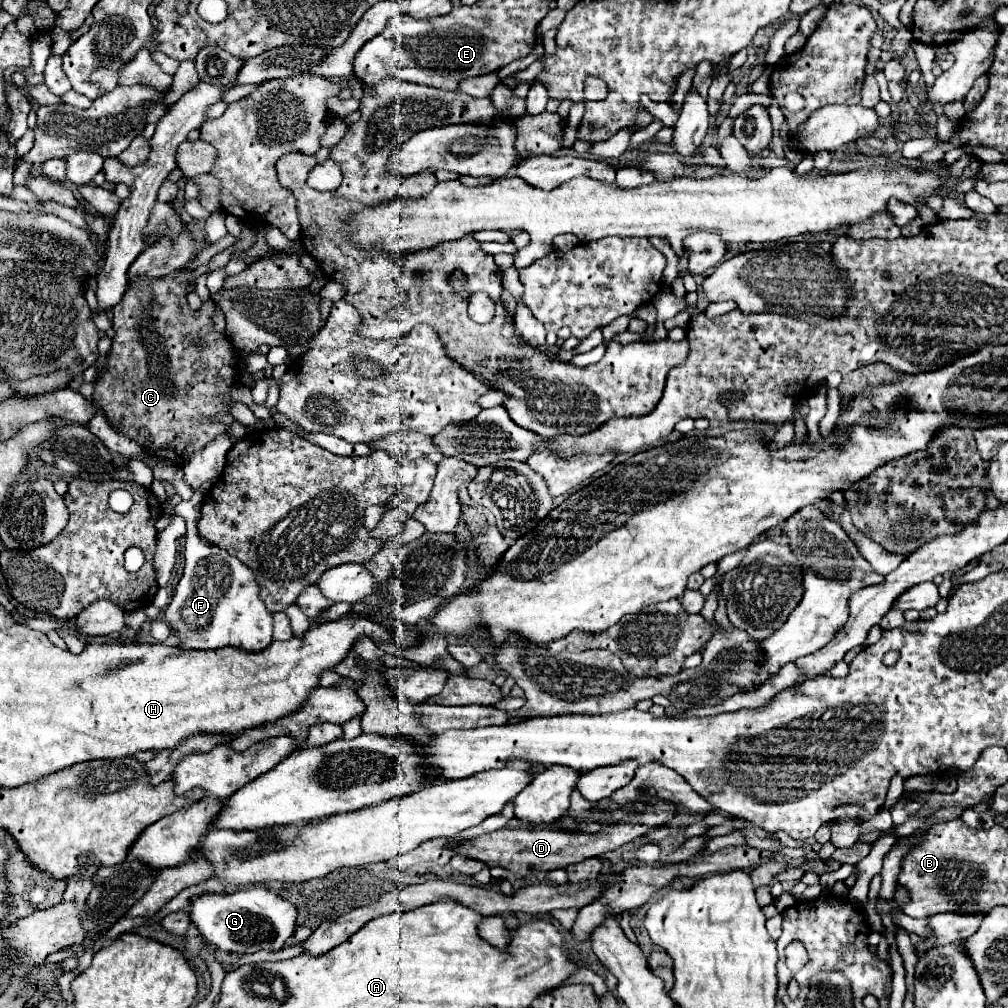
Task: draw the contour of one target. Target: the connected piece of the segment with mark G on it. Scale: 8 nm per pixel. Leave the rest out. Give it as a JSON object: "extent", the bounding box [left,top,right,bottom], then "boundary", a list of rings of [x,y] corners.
{"extent":[190,887,296,953],"boundary":[[[248,887],[234,893],[202,893],[190,899],[190,921],[200,935],[232,953],[254,953],[260,949],[278,951],[296,929],[296,907],[264,887]]]}

